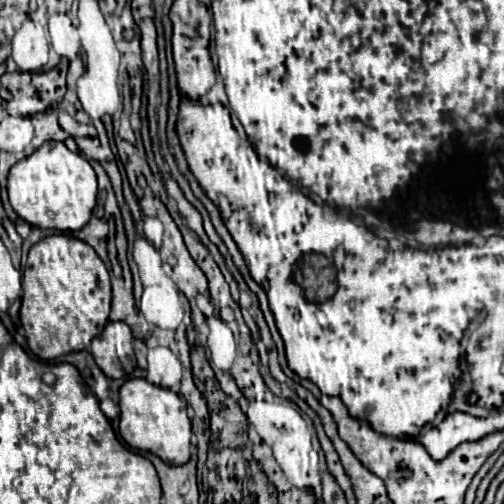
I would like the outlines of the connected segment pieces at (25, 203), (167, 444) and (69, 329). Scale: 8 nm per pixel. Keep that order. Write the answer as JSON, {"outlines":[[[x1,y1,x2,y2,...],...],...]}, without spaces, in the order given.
{"outlines":[[[44,142,34,154,10,168,8,196,14,212,36,228,78,232,96,206,98,182,94,168,78,152,70,152,64,142]],[[132,378,120,388,120,434,126,444,162,458,170,466,186,464,190,458,190,418,180,394,154,386,144,378]],[[56,234,56,236,46,236,38,244,34,244,30,248,28,264,22,274,22,290,24,294,22,294,20,307,20,322,26,330,28,348,42,360,54,360,60,354,66,354,70,350,74,352,86,350,94,340,94,336,98,336,98,332,102,332,102,328,108,322,110,300,112,300,108,270,104,262,98,258,98,254,94,252,94,248,78,238]]]}

